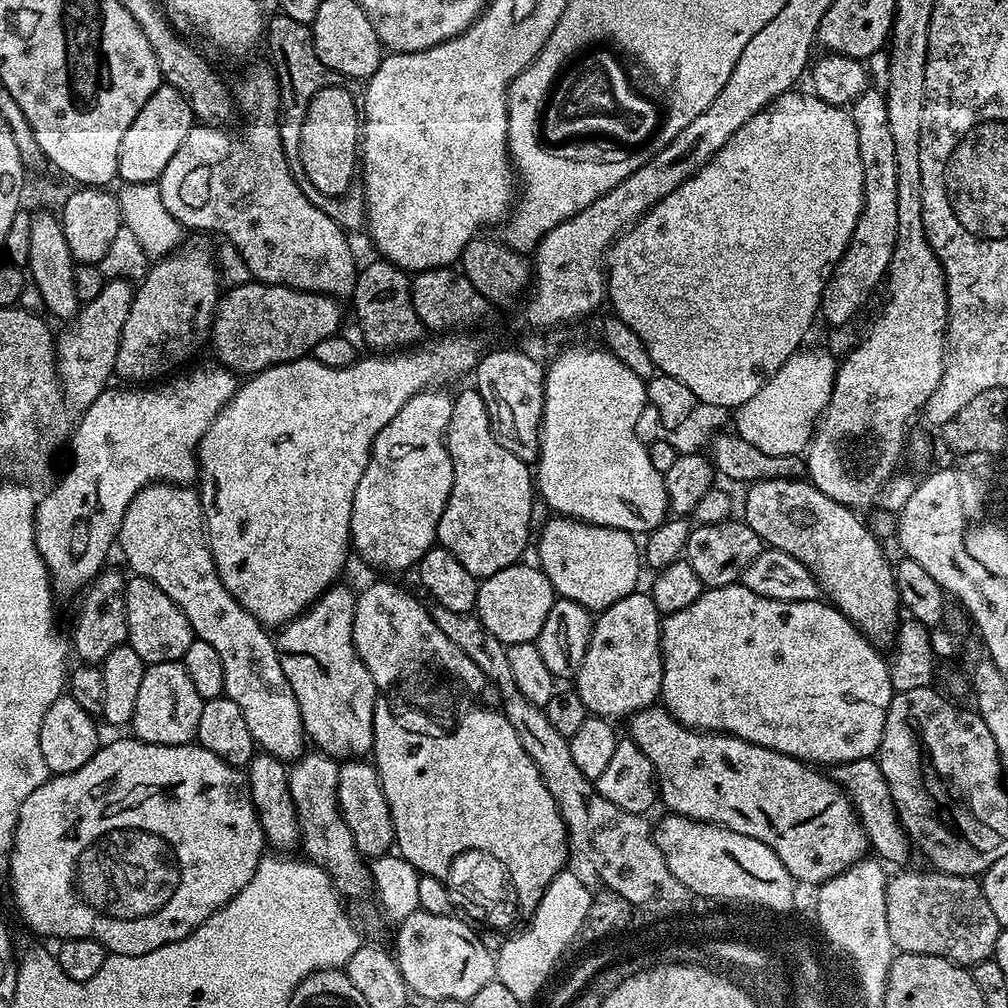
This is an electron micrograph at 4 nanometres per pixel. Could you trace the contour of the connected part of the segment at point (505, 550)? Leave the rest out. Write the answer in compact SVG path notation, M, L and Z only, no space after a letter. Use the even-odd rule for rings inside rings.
M468 386L455 393L450 414L450 426L446 437L448 453L452 459L452 489L450 498L442 510L442 518L436 527L439 547L450 550L470 574L485 578L497 574L517 563L528 544L528 523L532 520L532 496L534 500L534 472L525 461L519 460L492 433L492 423L475 387Z

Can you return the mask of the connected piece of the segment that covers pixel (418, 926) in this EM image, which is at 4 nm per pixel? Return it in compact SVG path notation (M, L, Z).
M418 910L405 920L399 921L397 928L400 929L396 932L396 948L394 947L396 965L402 970L402 978L409 993L416 995L417 992L422 999L430 1002L442 999L471 1000L474 994L478 994L478 990L482 990L482 986L493 983L496 975L496 956L493 949L488 949L480 941L479 934L475 932L477 929L467 919L459 915L435 916L432 912L424 911Z

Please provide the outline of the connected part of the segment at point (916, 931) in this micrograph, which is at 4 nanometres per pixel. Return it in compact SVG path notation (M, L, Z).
M900 870L896 877L894 875L887 881L887 894L886 894L886 916L889 918L889 926L890 926L890 938L893 939L893 946L896 950L900 952L909 952L910 954L926 954L927 956L941 956L942 958L946 958L947 960L952 961L954 964L959 964L961 966L975 966L977 964L982 963L982 961L989 959L996 951L996 943L998 942L998 938L1001 934L1001 927L998 922L998 919L994 918L994 913L990 910L990 905L986 900L986 894L983 893L983 886L979 879L973 878L971 876L955 876L954 874L950 874L949 872L938 872L935 870L927 870L928 872L904 872L908 870Z

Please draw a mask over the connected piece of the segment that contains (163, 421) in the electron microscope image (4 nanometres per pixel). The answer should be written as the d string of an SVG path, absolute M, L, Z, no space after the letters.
M219 362L211 363L204 364L201 368L189 367L184 370L189 372L181 371L167 382L155 386L109 386L102 394L98 394L93 404L83 409L81 416L84 417L81 418L76 433L73 436L71 433L70 436L72 465L65 470L60 481L57 479L51 485L53 488L45 496L39 497L36 505L38 554L46 562L48 575L51 576L53 589L57 593L76 592L100 575L108 551L111 548L113 551L117 543L126 506L130 506L133 498L147 484L188 486L197 479L200 440L214 417L232 401L238 387L237 373Z

